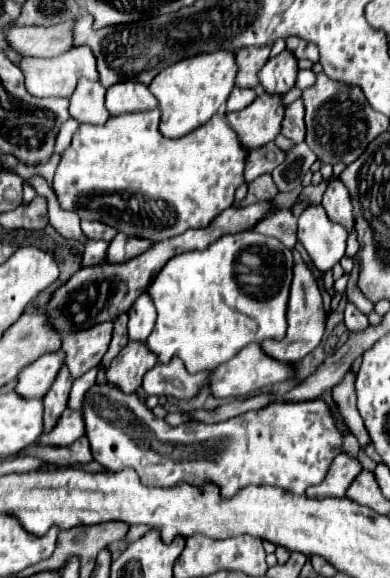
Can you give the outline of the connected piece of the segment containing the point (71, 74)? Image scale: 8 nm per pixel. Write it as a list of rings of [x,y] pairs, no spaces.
[[[74,46],[72,50],[68,50],[56,58],[20,58],[18,66],[24,74],[24,84],[28,86],[28,92],[38,98],[70,96],[80,78],[98,80],[96,60],[92,58],[92,50],[88,46]]]

